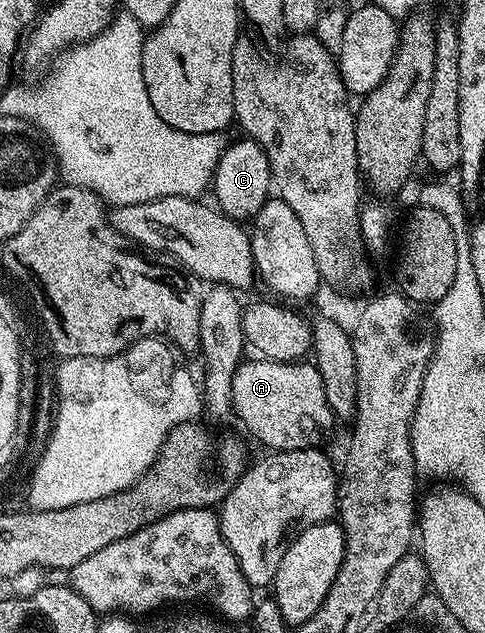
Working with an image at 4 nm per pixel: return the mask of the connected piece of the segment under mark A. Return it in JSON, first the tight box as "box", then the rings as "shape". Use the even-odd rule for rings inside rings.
{"box":[231,357,335,452],"shape":[[[253,357],[253,360],[242,361],[231,384],[232,414],[241,418],[241,423],[270,452],[311,449],[324,444],[325,434],[335,426],[331,407],[327,403],[323,389],[323,380],[319,369],[309,361],[280,363],[274,359]]]}

